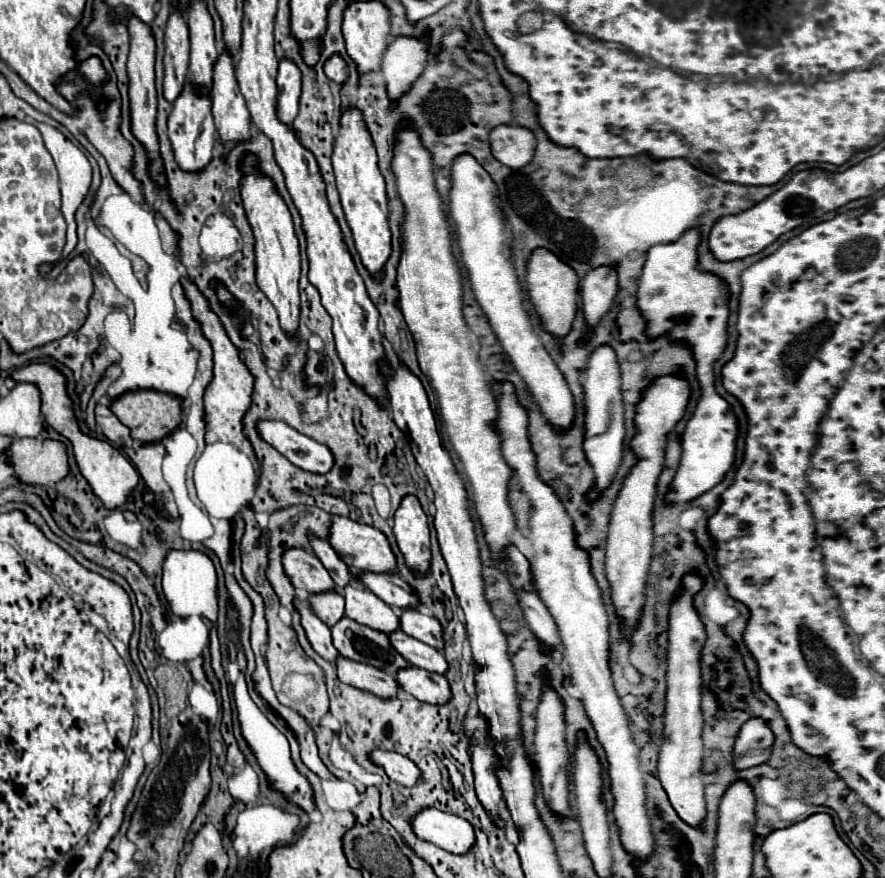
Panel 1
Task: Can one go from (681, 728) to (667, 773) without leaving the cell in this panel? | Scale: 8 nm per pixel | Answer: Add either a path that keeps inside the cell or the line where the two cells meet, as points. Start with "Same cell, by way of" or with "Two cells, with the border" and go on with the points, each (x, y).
Same cell, by way of (677, 751)

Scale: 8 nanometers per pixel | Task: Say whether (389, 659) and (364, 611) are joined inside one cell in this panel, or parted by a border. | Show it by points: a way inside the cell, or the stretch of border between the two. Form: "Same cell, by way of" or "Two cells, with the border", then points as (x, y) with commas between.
Two cells, with the border (344, 616), (353, 619), (356, 623), (360, 623), (360, 625), (366, 625), (366, 627), (371, 627), (376, 631), (388, 634)

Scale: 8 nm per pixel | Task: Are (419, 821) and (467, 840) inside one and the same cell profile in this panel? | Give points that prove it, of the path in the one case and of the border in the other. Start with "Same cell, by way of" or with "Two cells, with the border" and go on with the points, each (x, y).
Same cell, by way of (421, 823)

